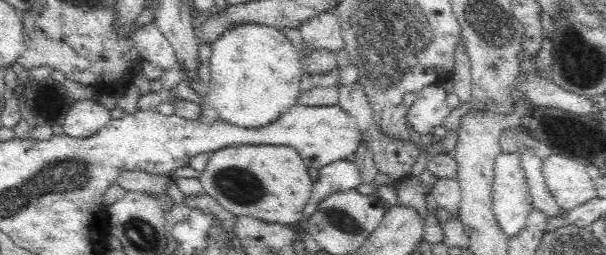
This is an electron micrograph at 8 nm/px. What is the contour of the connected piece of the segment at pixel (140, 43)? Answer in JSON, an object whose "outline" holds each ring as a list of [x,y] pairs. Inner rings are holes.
{"outline":[[[153,22],[136,28],[132,33],[132,40],[142,61],[162,70],[178,65],[173,47]]]}

